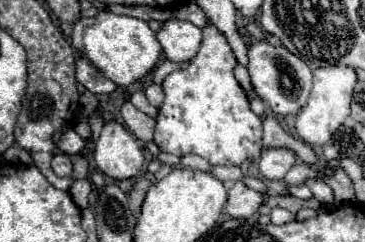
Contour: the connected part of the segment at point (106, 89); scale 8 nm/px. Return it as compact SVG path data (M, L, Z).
M77 58L75 68L77 68L77 72L75 72L77 82L83 84L93 94L111 94L111 92L115 92L117 84L111 82L109 78L103 78L103 74L99 74L99 70L95 70L95 66L87 58Z

